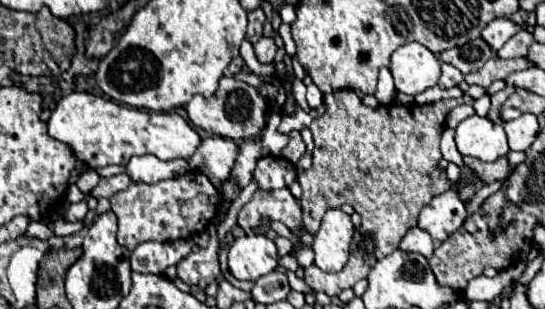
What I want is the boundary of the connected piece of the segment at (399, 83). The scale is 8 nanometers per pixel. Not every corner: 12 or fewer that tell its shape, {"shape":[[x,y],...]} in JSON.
{"shape":[[420,43],[394,51],[390,73],[398,93],[434,87],[440,63]]}

